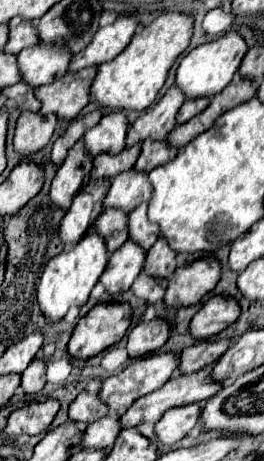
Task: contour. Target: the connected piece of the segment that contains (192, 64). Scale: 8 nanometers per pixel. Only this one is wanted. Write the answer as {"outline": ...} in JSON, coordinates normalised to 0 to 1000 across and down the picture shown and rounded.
{"outline":[[[886,69],[856,74],[848,82],[833,82],[818,91],[788,91],[788,95],[742,100],[735,108],[720,108],[689,126],[689,134],[682,134],[674,152],[667,152],[659,187],[697,200],[705,217],[727,217],[727,213],[811,213],[818,204],[833,204],[833,195],[848,195],[879,178],[879,169],[886,169],[886,161],[894,161],[894,152],[909,143],[917,121],[932,117],[932,108],[939,104],[932,104],[917,78],[886,74]]]}

